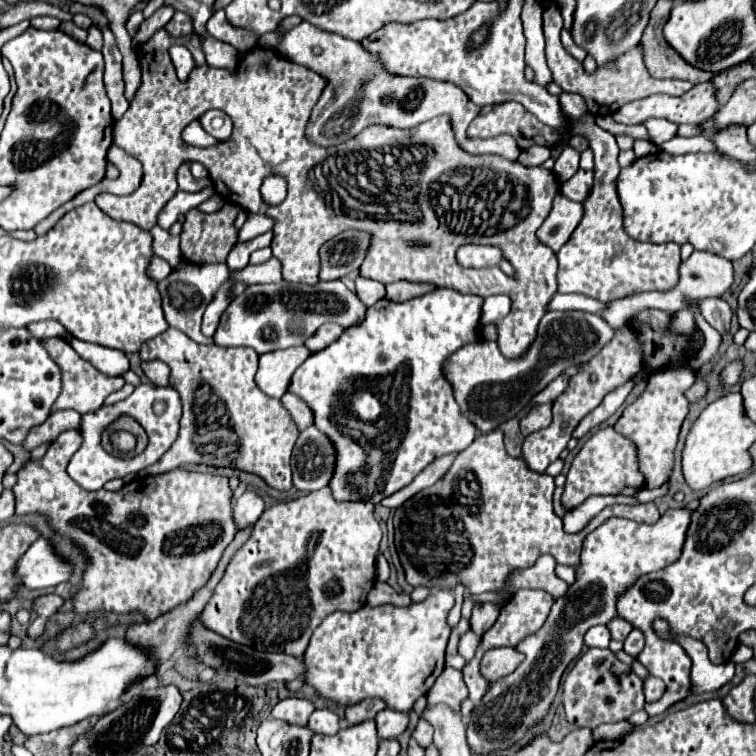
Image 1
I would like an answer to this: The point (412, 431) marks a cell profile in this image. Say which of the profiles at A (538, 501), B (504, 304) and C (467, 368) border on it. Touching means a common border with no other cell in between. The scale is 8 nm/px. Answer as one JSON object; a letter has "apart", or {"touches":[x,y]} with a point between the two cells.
{"A":{"touches":[469,444]},"B":{"touches":[481,308]},"C":{"touches":[452,385]}}

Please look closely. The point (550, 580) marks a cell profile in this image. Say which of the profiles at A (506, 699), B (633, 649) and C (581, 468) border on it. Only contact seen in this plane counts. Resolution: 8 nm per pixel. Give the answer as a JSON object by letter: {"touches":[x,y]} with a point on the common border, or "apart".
{"A":{"touches":[563,594]},"B":"apart","C":"apart"}

